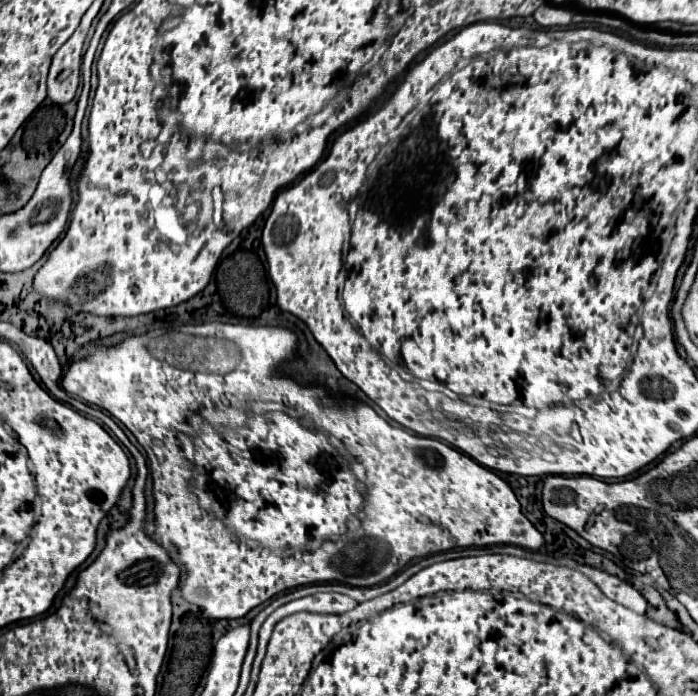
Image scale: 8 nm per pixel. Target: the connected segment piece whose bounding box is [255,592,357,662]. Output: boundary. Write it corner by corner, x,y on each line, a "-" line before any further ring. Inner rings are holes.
329,592
329,594
313,594
313,596
305,596
297,600
283,604
281,608
277,608
261,626
261,632
259,632
259,648
257,648
257,656
255,656
255,662
261,662
263,656
265,656
265,650
267,650
267,642
271,638
271,632
275,628
275,624
289,616
289,614
297,614
297,612
317,612
317,614
343,614
343,612
349,612
357,606
357,602
349,596
343,596
343,594
335,594
335,592

